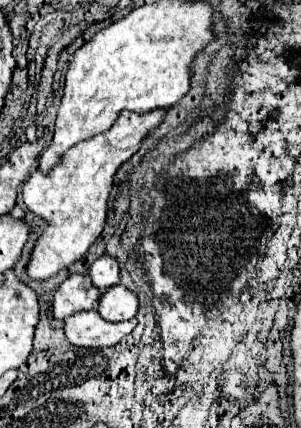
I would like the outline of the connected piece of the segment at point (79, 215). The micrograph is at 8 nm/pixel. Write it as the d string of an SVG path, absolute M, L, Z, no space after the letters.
M168 107L152 109L148 113L132 113L124 111L114 121L114 125L86 141L76 143L64 157L60 165L52 167L48 175L34 171L30 179L22 187L24 203L30 211L44 217L48 221L46 231L38 239L32 259L28 263L30 279L48 279L50 275L66 269L74 261L82 259L88 247L100 237L106 213L108 213L108 197L114 187L114 175L122 163L126 163L142 145L142 141L156 129L168 113Z

